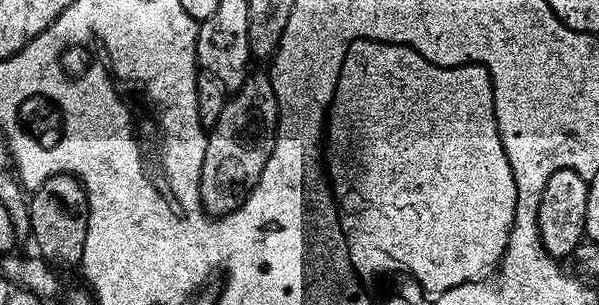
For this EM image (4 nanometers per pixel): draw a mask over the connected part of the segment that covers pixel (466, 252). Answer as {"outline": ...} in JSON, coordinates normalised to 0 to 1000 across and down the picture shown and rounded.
{"outline":[[[626,131],[589,138],[574,174],[568,246],[561,252],[561,298],[554,305],[544,374],[544,570],[551,587],[553,633],[564,666],[564,725],[573,777],[601,820],[629,820],[644,839],[668,846],[668,859],[681,859],[681,872],[688,872],[688,885],[694,885],[694,898],[701,898],[721,948],[765,944],[765,931],[776,928],[788,898],[815,872],[815,859],[835,833],[835,807],[848,807],[848,770],[855,761],[861,705],[861,593],[831,433],[821,252],[805,213],[733,216],[683,151]]]}

